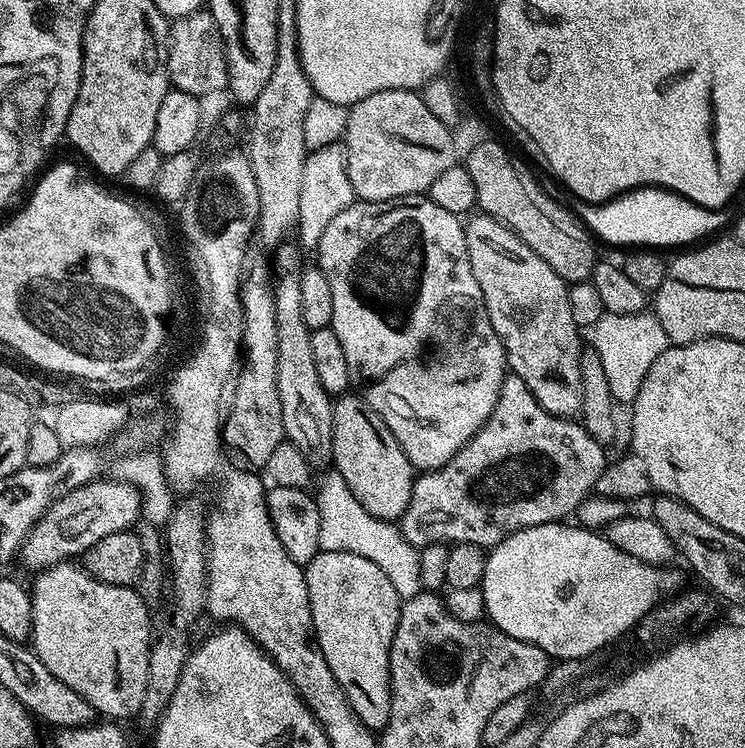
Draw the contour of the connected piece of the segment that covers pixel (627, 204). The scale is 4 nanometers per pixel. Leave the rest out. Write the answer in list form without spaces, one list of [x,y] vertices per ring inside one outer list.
[[[651,186],[623,193],[602,204],[588,204],[585,209],[584,216],[582,215],[583,223],[601,241],[604,239],[608,244],[647,246],[652,250],[665,250],[664,248],[672,248],[675,244],[684,244],[680,246],[695,245],[698,241],[715,235],[717,233],[715,231],[720,229],[728,220],[727,211],[723,209],[709,209],[694,203],[693,200],[687,200],[685,196],[680,196],[677,192],[669,192],[663,188]]]

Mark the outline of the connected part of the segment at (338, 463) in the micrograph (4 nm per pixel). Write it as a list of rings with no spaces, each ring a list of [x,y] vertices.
[[[345,394],[332,405],[332,464],[338,474],[350,486],[350,494],[362,502],[365,510],[370,510],[374,518],[379,520],[399,521],[404,515],[406,506],[410,506],[414,469],[406,458],[402,446],[398,446],[398,438],[390,434],[390,426],[382,422],[382,418],[370,407],[360,394]]]

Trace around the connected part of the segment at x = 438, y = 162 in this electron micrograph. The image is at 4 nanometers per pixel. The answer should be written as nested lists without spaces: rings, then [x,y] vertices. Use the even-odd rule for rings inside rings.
[[[382,90],[362,98],[362,102],[348,108],[348,125],[342,141],[348,153],[348,177],[360,200],[397,200],[400,196],[427,193],[428,188],[442,174],[457,163],[456,140],[448,128],[426,107],[423,95],[412,90]]]

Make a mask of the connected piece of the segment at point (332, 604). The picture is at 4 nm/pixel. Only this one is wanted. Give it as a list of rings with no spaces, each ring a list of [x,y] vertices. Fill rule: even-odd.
[[[320,551],[304,568],[304,577],[314,618],[316,641],[322,650],[322,658],[326,658],[326,666],[330,666],[334,678],[338,678],[338,686],[342,686],[342,694],[346,694],[350,706],[354,706],[354,714],[362,718],[366,727],[383,730],[390,722],[392,713],[392,643],[400,621],[400,595],[394,586],[390,586],[390,578],[386,578],[386,574],[382,574],[374,562],[358,558],[358,554]]]

